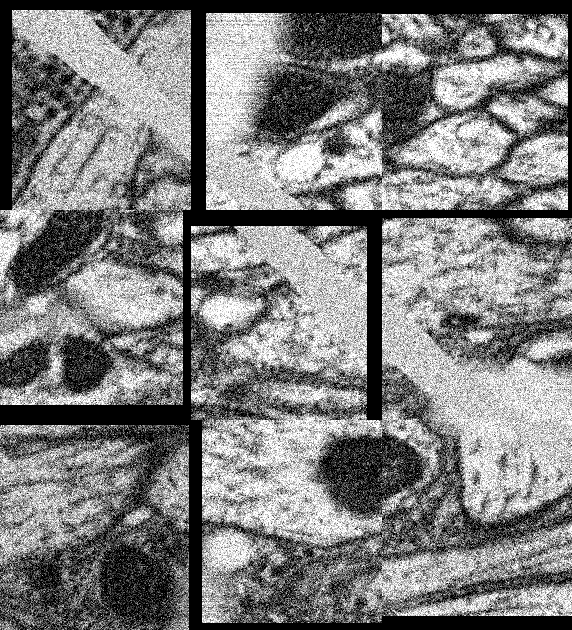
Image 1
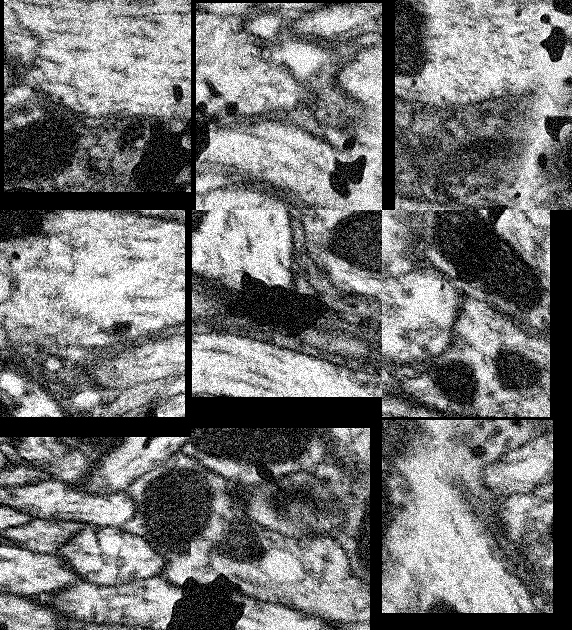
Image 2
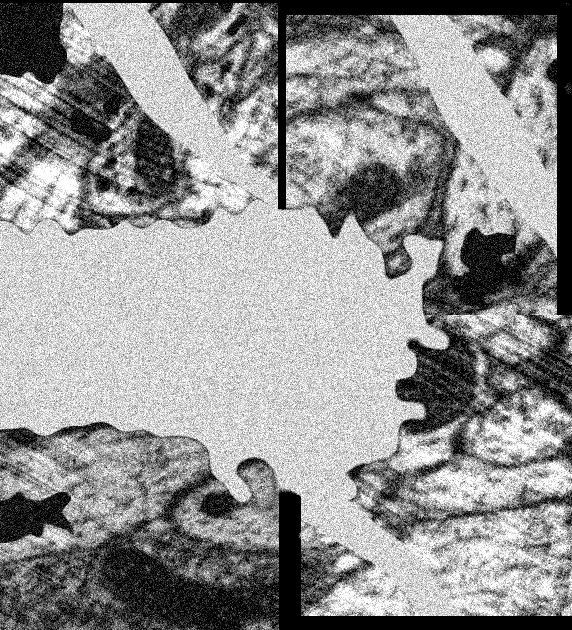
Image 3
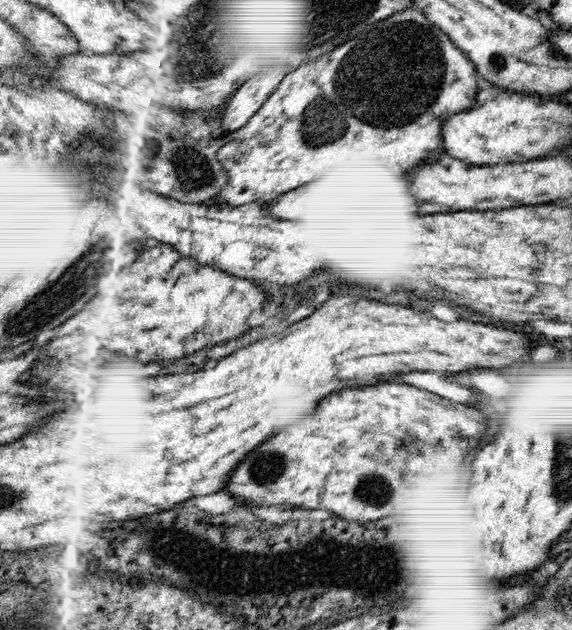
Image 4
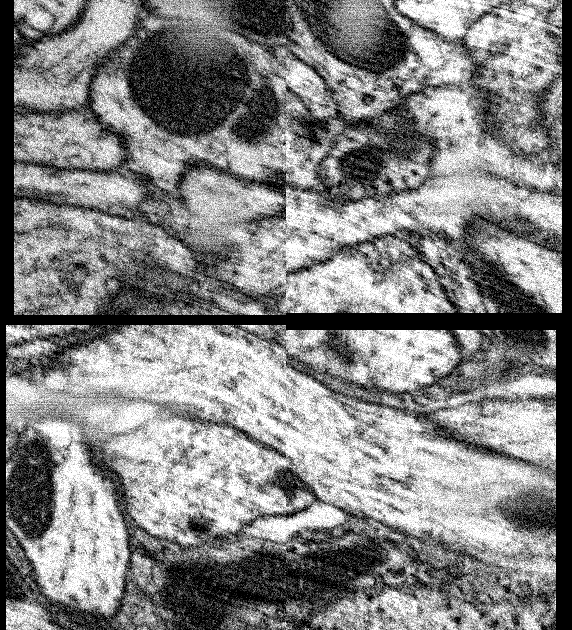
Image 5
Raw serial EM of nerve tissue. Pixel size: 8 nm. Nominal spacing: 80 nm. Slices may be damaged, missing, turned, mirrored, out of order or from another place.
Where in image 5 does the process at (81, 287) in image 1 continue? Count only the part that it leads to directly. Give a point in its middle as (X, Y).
(381, 302)

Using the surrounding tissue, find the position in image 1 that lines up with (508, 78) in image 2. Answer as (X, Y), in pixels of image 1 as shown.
(270, 518)

